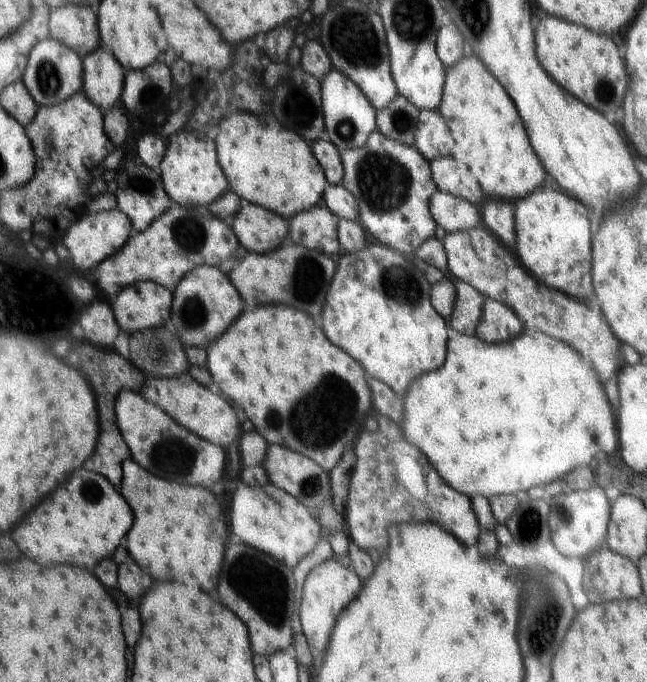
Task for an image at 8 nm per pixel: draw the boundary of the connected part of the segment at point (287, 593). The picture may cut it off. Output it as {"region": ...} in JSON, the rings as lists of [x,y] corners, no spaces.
{"region":[[[242,541],[226,544],[226,554],[224,554],[224,562],[222,562],[220,578],[218,578],[220,602],[226,608],[230,608],[234,614],[238,614],[238,618],[246,624],[252,650],[267,659],[278,651],[288,651],[293,644],[292,615],[296,610],[296,597],[292,573],[293,569],[274,559],[273,556],[264,554],[261,550],[254,550]]]}

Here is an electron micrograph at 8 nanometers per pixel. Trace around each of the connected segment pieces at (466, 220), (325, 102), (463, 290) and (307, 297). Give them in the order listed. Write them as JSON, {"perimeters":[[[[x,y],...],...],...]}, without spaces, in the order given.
{"perimeters":[[[[436,189],[430,197],[429,209],[435,223],[446,233],[467,232],[482,226],[481,216],[477,214],[475,204],[470,204],[450,192]]],[[[334,68],[321,82],[321,105],[324,117],[325,138],[339,150],[362,148],[372,132],[377,130],[375,108],[366,95],[341,71]]],[[[454,280],[454,288],[456,288],[456,300],[454,301],[454,310],[450,316],[451,327],[460,334],[474,336],[475,330],[482,318],[482,306],[486,297],[472,288],[469,284]]],[[[286,241],[264,254],[247,252],[227,276],[244,302],[244,311],[262,305],[284,305],[316,316],[318,320],[335,270],[334,262],[326,254]]]]}

